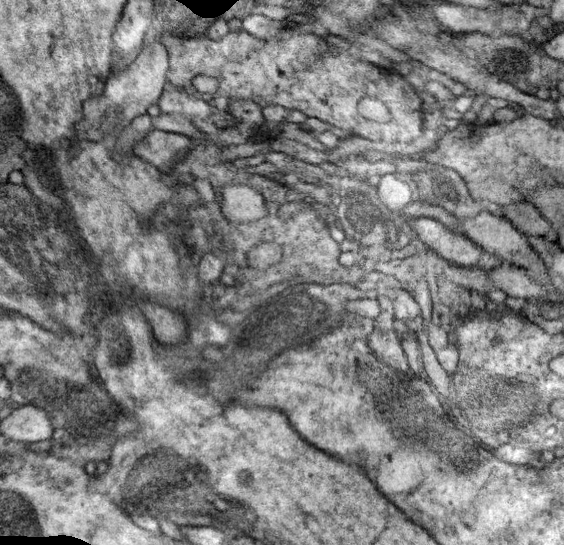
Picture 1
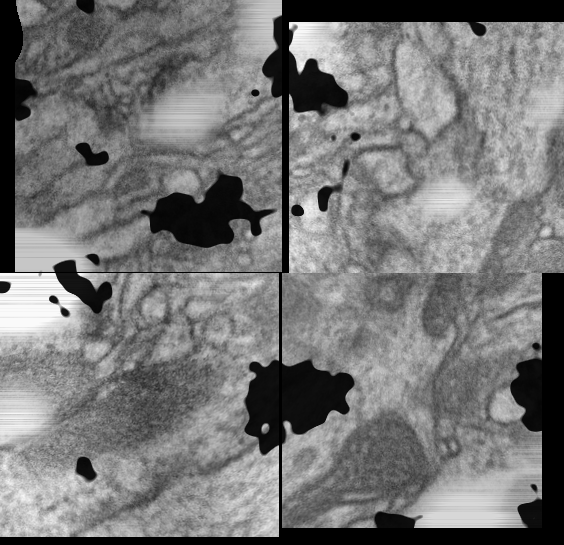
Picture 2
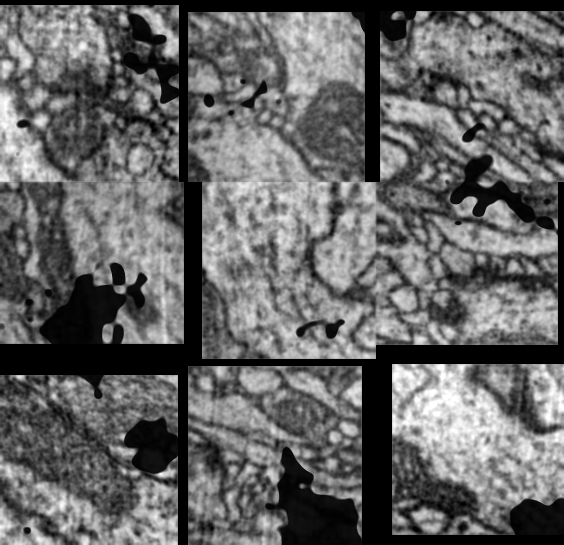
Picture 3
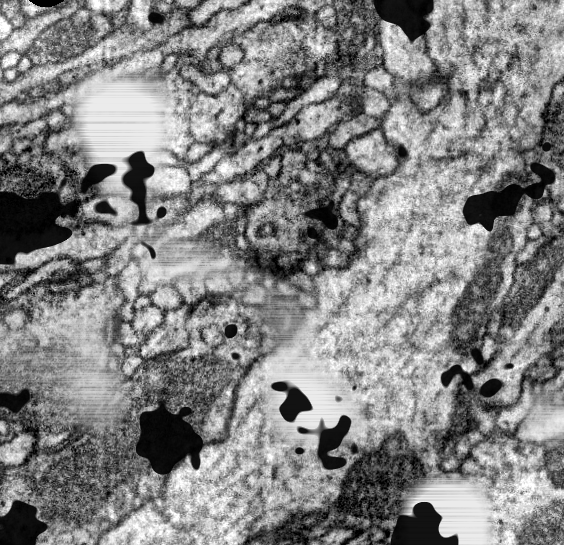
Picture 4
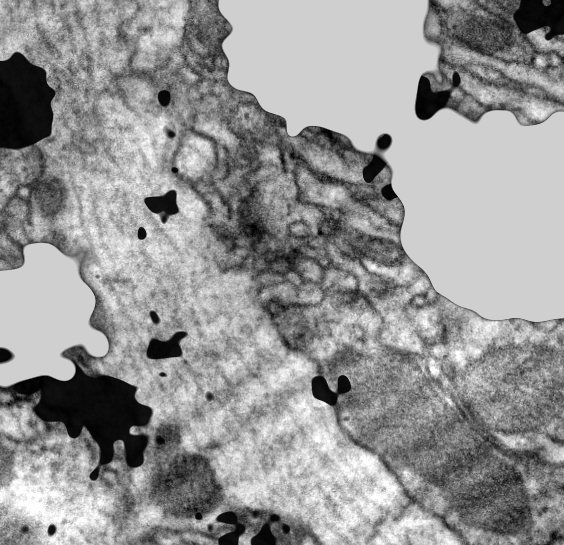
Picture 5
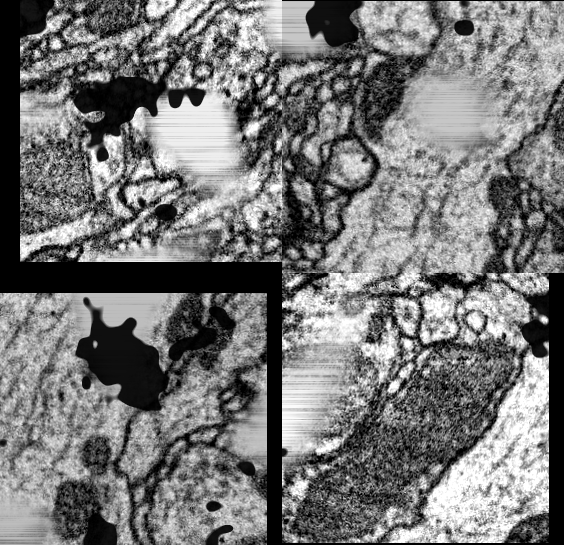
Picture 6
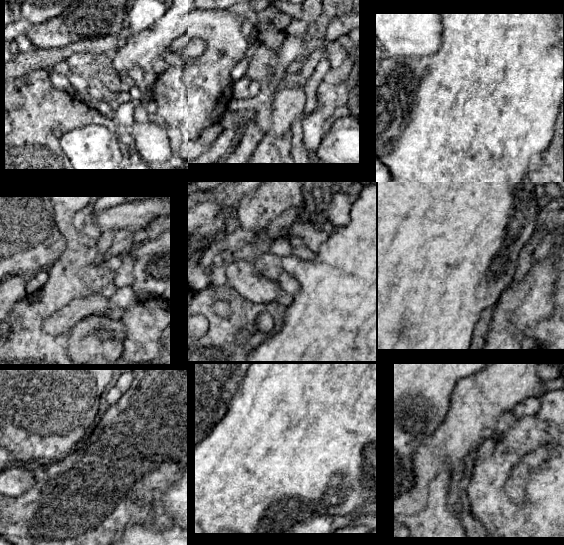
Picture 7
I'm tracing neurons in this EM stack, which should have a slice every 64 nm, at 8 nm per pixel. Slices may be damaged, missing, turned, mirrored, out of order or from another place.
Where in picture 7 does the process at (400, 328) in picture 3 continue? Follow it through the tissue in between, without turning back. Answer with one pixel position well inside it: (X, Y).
(144, 323)

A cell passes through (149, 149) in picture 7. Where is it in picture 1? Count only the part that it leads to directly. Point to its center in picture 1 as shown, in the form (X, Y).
(393, 194)

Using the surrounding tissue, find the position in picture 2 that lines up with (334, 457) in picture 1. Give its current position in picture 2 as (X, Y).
(212, 469)

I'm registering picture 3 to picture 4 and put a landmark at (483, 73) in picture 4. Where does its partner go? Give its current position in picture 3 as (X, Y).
(273, 251)

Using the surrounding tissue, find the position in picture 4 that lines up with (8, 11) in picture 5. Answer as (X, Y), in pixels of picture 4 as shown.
(555, 11)

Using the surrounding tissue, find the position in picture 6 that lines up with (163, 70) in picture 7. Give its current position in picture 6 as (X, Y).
(174, 63)

